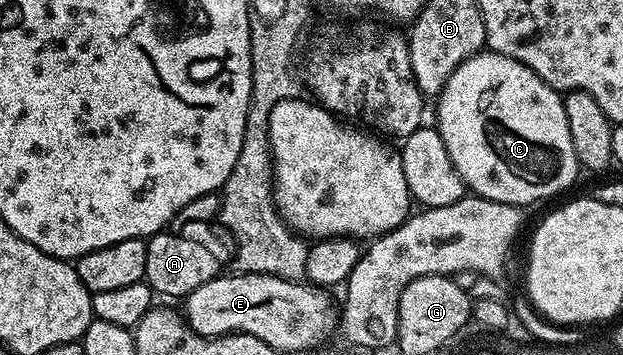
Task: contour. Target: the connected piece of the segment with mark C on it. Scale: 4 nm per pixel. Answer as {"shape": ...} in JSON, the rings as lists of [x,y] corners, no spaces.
{"shape":[[[481,49],[470,56],[446,81],[436,103],[434,127],[439,131],[454,169],[471,194],[499,203],[536,203],[564,191],[576,179],[578,164],[574,141],[570,141],[570,125],[566,125],[566,109],[561,92],[555,91],[538,73],[514,61],[514,57]]]}

